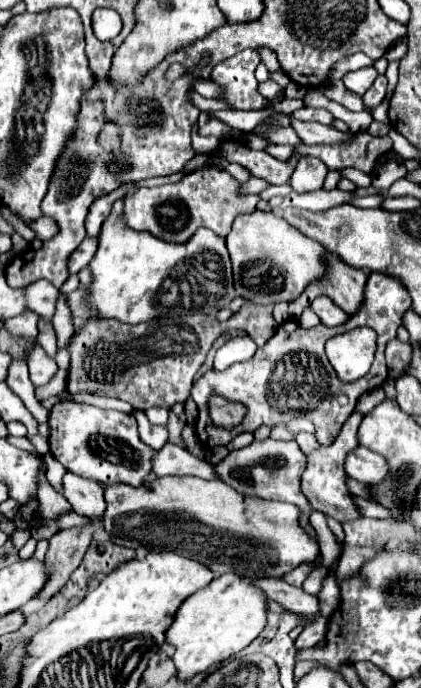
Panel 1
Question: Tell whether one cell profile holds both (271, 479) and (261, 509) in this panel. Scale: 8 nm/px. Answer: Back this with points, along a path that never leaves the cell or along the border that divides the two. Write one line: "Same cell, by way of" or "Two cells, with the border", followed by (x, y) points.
Two cells, with the border (217, 479), (229, 484), (229, 487), (234, 488), (241, 495), (269, 501), (280, 501), (297, 506), (299, 508), (300, 524), (309, 536)

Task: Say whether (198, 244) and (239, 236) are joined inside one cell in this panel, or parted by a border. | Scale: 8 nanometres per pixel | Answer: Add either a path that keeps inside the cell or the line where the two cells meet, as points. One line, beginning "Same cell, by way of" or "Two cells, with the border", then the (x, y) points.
Two cells, with the border (225, 237), (226, 246), (232, 261), (233, 277), (235, 277), (235, 289), (237, 292), (237, 296)

